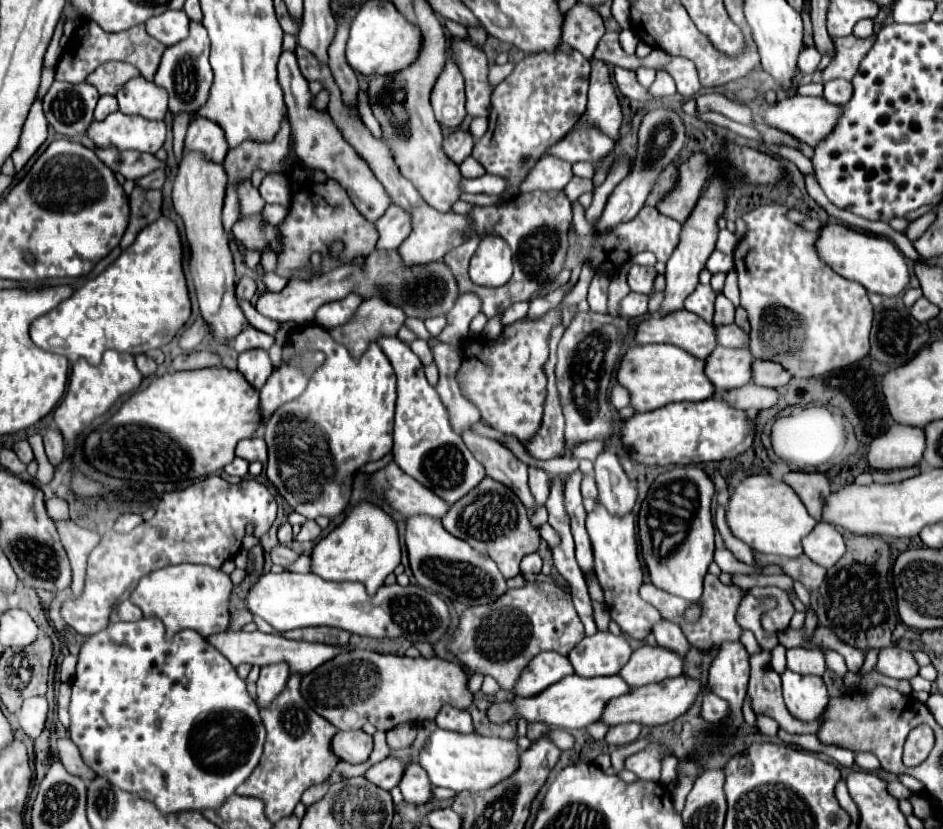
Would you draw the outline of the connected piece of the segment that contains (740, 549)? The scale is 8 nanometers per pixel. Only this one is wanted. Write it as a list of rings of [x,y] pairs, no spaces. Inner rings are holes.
[[[717,508],[717,516],[715,516],[715,522],[717,522],[717,528],[727,544],[727,548],[735,554],[737,560],[745,562],[745,564],[755,564],[755,550],[751,550],[749,546],[745,546],[743,542],[739,542],[731,532],[729,532],[729,526],[725,522],[725,508]]]

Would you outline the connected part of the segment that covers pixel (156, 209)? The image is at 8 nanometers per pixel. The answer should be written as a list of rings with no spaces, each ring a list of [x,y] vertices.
[[[135,186],[129,198],[131,198],[131,220],[121,240],[123,250],[135,240],[137,232],[141,232],[145,224],[151,224],[153,220],[161,218],[161,204],[163,204],[161,190],[145,190]]]

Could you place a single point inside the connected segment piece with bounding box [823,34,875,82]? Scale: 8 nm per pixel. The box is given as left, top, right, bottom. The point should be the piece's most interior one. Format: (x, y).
(850, 51)

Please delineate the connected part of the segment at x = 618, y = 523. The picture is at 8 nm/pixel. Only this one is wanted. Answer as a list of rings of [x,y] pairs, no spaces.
[[[597,504],[597,508],[587,516],[587,532],[593,542],[595,552],[595,574],[605,592],[605,604],[609,606],[611,620],[619,624],[623,634],[635,640],[645,640],[651,634],[651,626],[661,620],[657,608],[641,600],[639,586],[643,584],[643,568],[637,554],[637,534],[635,534],[635,518],[627,514],[623,518],[611,516],[605,506]]]

